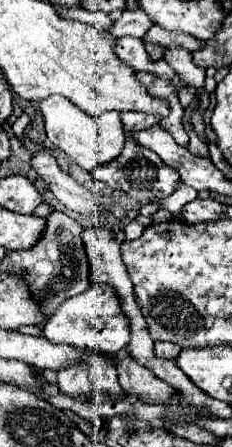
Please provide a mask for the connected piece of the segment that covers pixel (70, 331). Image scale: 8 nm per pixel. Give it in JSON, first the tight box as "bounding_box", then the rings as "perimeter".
{"bounding_box":[43,283,129,355],"perimeter":[[[95,283],[87,291],[75,295],[75,297],[69,297],[61,307],[57,307],[57,311],[51,315],[51,319],[47,319],[47,323],[43,327],[43,335],[51,343],[89,347],[95,351],[115,355],[119,349],[123,349],[129,343],[129,323],[119,307],[115,289],[111,285]]]}

